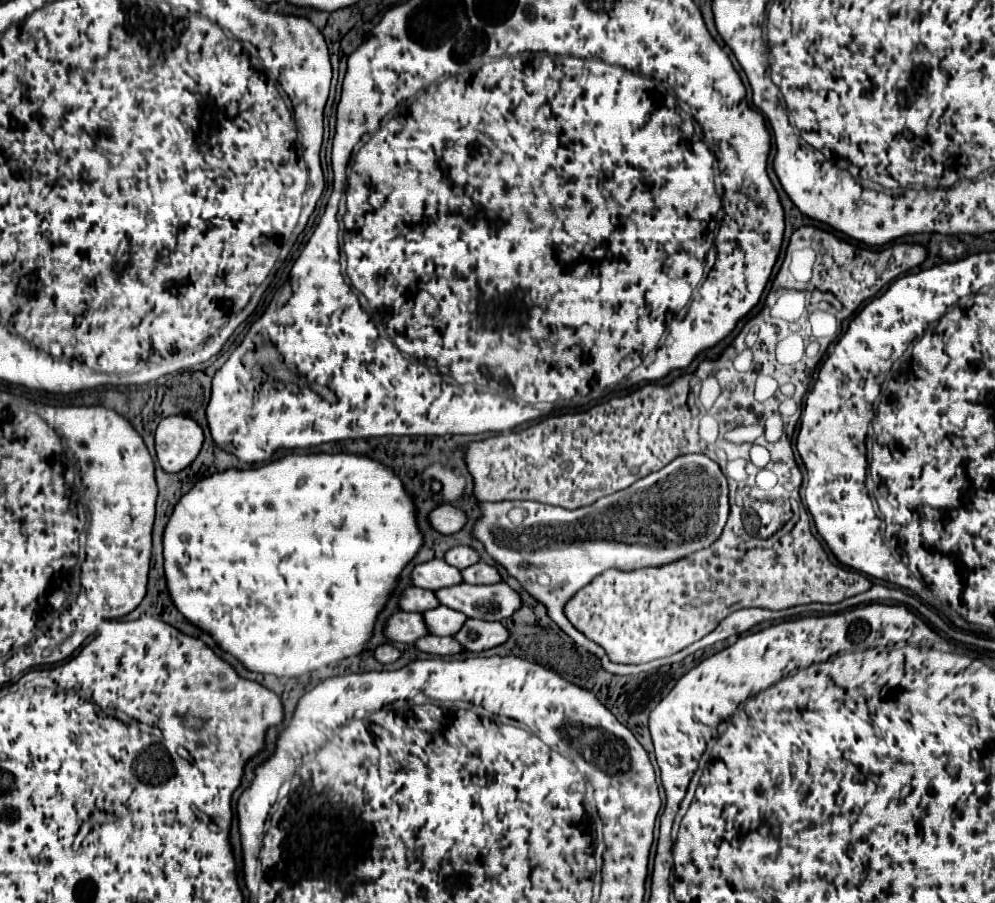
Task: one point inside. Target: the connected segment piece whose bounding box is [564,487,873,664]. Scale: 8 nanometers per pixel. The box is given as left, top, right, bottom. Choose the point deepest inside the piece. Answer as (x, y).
(650, 613)

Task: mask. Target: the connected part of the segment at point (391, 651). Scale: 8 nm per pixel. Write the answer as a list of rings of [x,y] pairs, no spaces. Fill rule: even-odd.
[[[381,644],[375,648],[375,658],[381,662],[381,664],[389,664],[389,662],[395,662],[399,658],[399,650],[391,644]]]

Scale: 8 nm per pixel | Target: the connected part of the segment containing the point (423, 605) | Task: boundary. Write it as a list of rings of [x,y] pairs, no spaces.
[[[409,586],[399,594],[399,610],[425,612],[425,610],[435,608],[435,606],[439,606],[439,602],[431,590]]]

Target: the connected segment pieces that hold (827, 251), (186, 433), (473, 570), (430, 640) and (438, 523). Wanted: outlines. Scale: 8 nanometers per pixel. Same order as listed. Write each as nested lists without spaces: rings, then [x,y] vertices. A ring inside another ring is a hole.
[[[801,226],[801,228],[797,228],[793,232],[790,238],[781,268],[789,268],[794,244],[811,246],[817,252],[817,262],[815,262],[815,268],[813,268],[815,286],[819,290],[833,292],[841,300],[843,318],[849,318],[865,300],[875,298],[897,276],[901,276],[907,270],[923,264],[927,260],[927,256],[929,256],[929,250],[925,246],[921,246],[921,244],[905,244],[903,242],[903,244],[891,244],[891,246],[887,246],[883,250],[869,250],[869,248],[861,248],[859,244],[843,240],[843,238],[835,236],[829,230],[823,230],[823,228],[817,228],[817,226]],[[891,260],[895,260],[895,264],[891,264]]]
[[[187,416],[163,418],[155,432],[155,452],[159,466],[173,474],[187,468],[203,444],[201,426]]]
[[[477,562],[477,564],[461,570],[461,576],[463,576],[465,584],[497,584],[497,582],[501,582],[499,572],[485,562]]]
[[[425,636],[421,640],[415,642],[417,650],[421,652],[429,652],[429,654],[437,654],[437,656],[451,656],[463,650],[461,644],[457,644],[455,638],[441,638],[441,636]]]
[[[441,504],[429,512],[429,524],[441,534],[455,534],[465,524],[465,514],[451,504]]]

